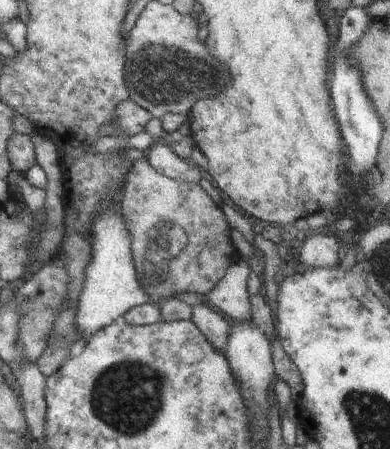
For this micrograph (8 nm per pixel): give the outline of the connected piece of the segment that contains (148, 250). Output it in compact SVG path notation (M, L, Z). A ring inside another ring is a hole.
M146 157L134 161L123 177L120 206L129 222L137 278L153 301L161 303L165 299L176 299L178 294L208 294L222 280L230 265L241 258L232 242L231 227L223 211L206 191L198 183L188 184L156 172Z

